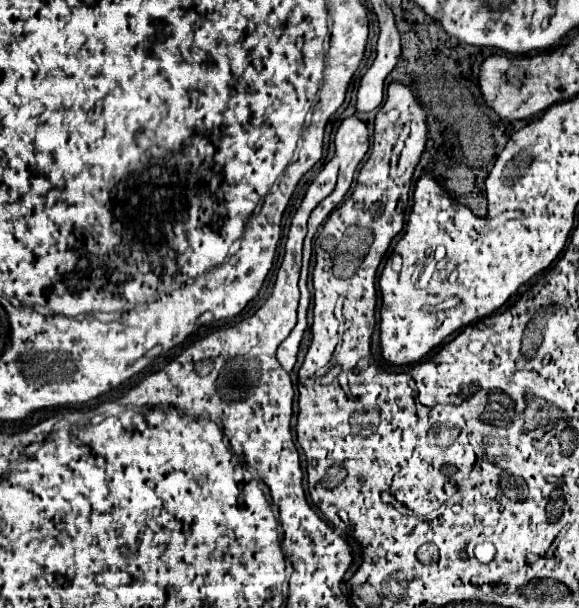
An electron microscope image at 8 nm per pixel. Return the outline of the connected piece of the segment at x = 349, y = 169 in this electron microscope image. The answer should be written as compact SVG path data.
M350 116L340 124L334 142L336 142L336 156L340 158L338 184L336 184L336 190L332 192L332 196L322 200L314 208L314 212L310 216L310 224L324 224L328 214L342 202L342 198L350 190L354 172L370 148L368 128L360 118Z

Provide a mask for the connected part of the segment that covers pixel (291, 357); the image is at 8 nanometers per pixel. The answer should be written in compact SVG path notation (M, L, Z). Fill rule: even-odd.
M300 290L300 292L302 292L302 298L300 298L300 308L298 308L298 324L292 330L292 336L288 336L288 340L284 340L284 344L280 344L278 354L276 354L286 372L292 372L292 368L296 364L300 340L302 340L304 330L306 330L306 314L308 314L308 308L310 308L310 302L312 302L310 290Z

